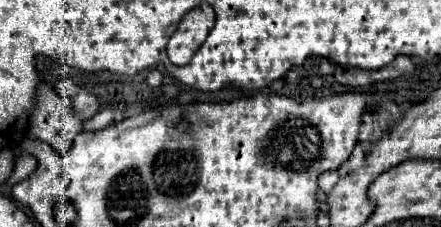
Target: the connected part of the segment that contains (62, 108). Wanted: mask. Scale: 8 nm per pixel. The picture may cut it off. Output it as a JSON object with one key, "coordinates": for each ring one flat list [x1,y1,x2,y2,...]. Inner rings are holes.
{"coordinates":[[41,82,37,86,37,94,35,94,35,108,33,112,29,114,29,134,39,138,39,140,45,140,47,144,51,144,59,154,67,154,67,150,71,148,71,142,75,138,75,132,81,132,81,120,73,114,73,108,71,108,71,98,67,96,61,96,51,84,47,82]]}

